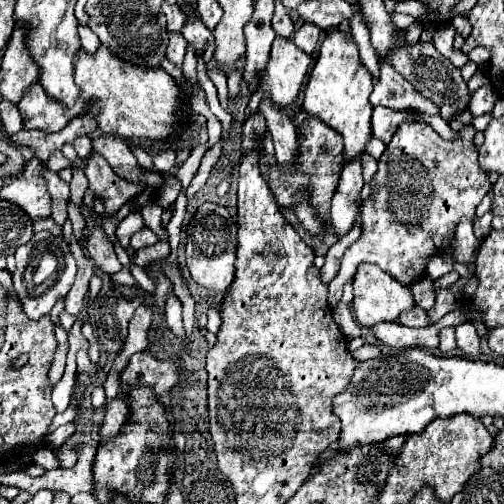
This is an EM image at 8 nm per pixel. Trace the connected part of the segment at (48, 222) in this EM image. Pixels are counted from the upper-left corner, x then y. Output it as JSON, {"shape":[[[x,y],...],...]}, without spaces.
{"shape":[[[47,217],[33,222],[34,232],[48,230],[54,236],[60,236],[62,234],[62,227],[55,223],[51,217]]]}

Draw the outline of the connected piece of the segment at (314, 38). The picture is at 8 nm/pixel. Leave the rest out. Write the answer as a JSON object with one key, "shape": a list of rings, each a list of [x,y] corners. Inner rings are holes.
{"shape":[[[304,23],[296,33],[294,33],[294,43],[304,51],[304,53],[312,53],[314,47],[318,45],[320,39],[320,27],[316,27],[314,23]]]}

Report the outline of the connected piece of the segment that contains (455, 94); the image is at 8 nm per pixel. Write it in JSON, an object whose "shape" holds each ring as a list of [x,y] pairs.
{"shape":[[[416,43],[412,47],[398,47],[390,53],[390,63],[394,69],[408,79],[422,97],[434,101],[440,109],[440,117],[446,123],[452,123],[458,119],[458,109],[466,109],[470,103],[470,91],[466,81],[460,75],[460,69],[456,69],[446,57],[442,57],[432,43]]]}

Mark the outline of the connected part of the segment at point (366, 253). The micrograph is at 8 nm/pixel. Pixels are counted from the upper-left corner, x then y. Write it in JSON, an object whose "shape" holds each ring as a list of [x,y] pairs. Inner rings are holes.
{"shape":[[[404,121],[398,125],[392,141],[388,143],[380,163],[378,173],[372,179],[374,195],[362,203],[362,237],[350,245],[342,257],[342,265],[338,275],[328,285],[328,301],[330,307],[336,307],[342,297],[342,287],[346,281],[352,281],[360,263],[376,263],[380,269],[390,273],[402,285],[410,285],[414,279],[424,275],[426,263],[432,255],[448,245],[448,237],[454,235],[456,223],[464,217],[474,219],[476,205],[482,197],[490,191],[488,175],[478,167],[478,149],[472,145],[474,127],[462,127],[462,139],[458,141],[444,141],[432,127],[416,121]]]}

